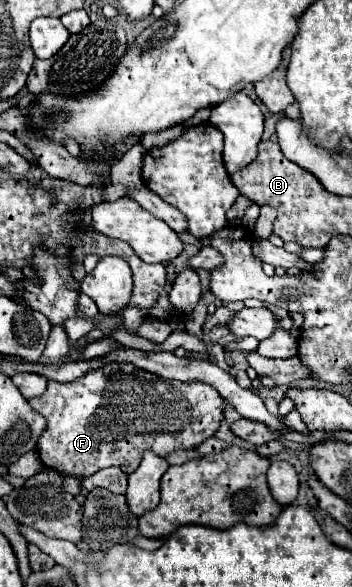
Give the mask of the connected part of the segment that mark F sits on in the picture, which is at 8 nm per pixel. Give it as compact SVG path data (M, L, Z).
M109 362L97 370L89 370L79 380L65 384L49 380L45 394L29 400L29 404L47 420L47 430L37 442L39 458L45 466L71 476L91 476L107 466L119 466L123 472L131 474L141 462L141 438L143 450L153 450L161 458L173 450L195 448L217 432L225 406L215 388L205 382L193 380L191 384L185 384L179 380L165 380L163 376L125 362Z

